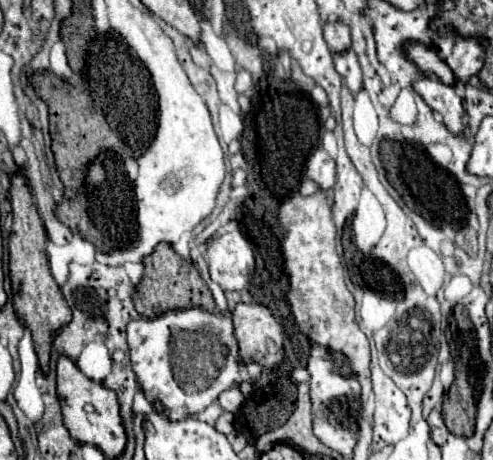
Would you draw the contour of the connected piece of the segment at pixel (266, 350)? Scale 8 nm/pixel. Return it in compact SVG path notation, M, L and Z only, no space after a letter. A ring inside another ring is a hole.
M238 304L232 312L234 336L242 364L258 362L276 368L284 356L282 328L262 304Z

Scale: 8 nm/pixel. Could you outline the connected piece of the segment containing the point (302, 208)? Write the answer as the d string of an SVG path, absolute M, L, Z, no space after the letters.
M318 188L312 196L294 194L292 198L288 198L280 206L278 220L286 230L282 250L284 250L284 260L286 260L286 272L290 274L288 302L290 302L294 322L310 338L310 342L326 346L330 350L344 352L350 358L352 370L354 370L354 374L362 386L362 400L366 400L370 396L370 390L372 390L372 386L370 386L370 346L368 346L368 338L364 336L364 332L358 328L358 324L354 320L354 296L346 288L344 270L342 270L338 254L336 254L336 226L334 226L332 208L326 200L324 190Z

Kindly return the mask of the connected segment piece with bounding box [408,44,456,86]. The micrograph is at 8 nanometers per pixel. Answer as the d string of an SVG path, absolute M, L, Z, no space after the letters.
M410 44L408 46L408 58L412 58L412 62L416 62L416 66L424 72L434 72L444 84L448 86L456 86L456 78L454 74L448 70L446 62L440 60L430 48L422 46L422 44Z

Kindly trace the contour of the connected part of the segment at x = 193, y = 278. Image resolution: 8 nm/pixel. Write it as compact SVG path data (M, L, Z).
M158 244L158 248L144 258L144 278L134 292L134 304L138 314L142 314L144 318L156 318L164 312L184 308L204 308L208 312L216 312L212 292L200 278L196 266L182 260L168 244Z

